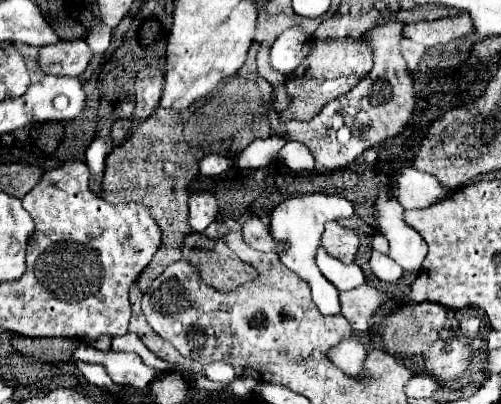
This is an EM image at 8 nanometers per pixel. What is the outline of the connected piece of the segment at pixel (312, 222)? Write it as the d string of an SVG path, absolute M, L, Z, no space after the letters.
M320 192L289 198L289 200L281 202L279 206L275 206L271 212L269 234L273 236L275 242L287 244L287 250L283 254L279 254L279 260L309 284L309 288L313 292L313 302L317 304L317 308L323 314L337 314L341 310L341 306L339 306L339 292L333 290L333 286L321 276L321 272L313 260L315 246L321 242L321 232L325 228L325 222L345 220L349 216L351 216L351 204L344 197Z

